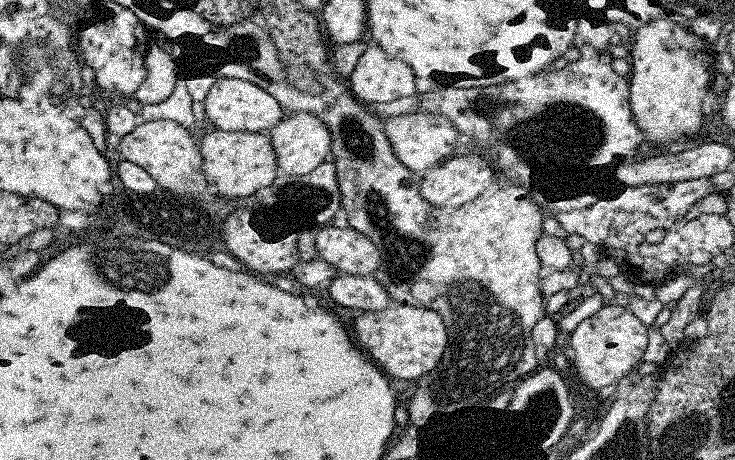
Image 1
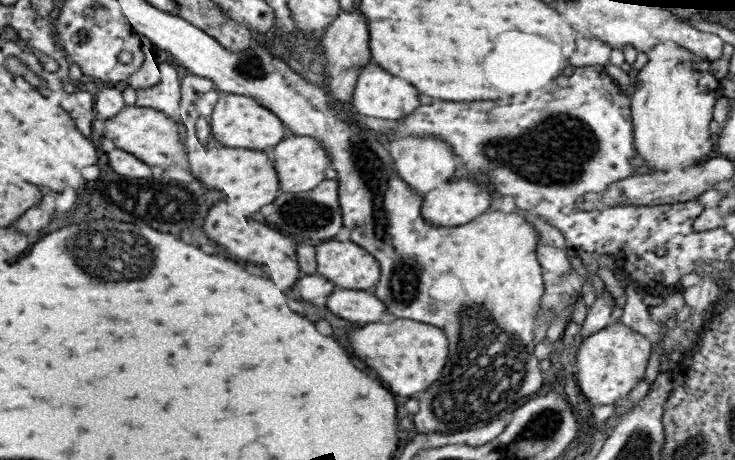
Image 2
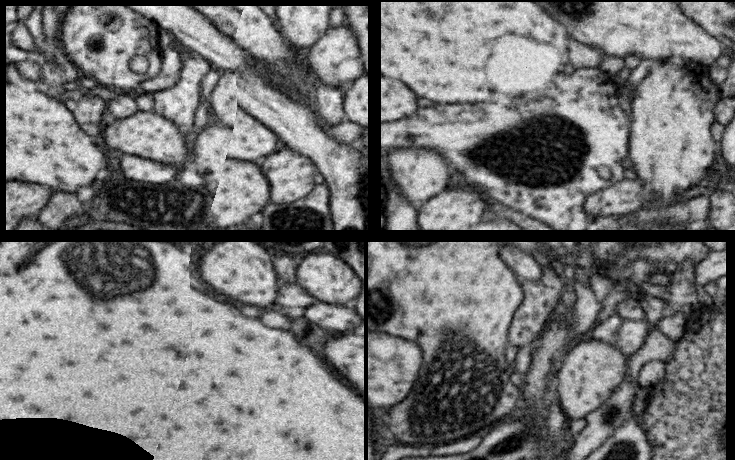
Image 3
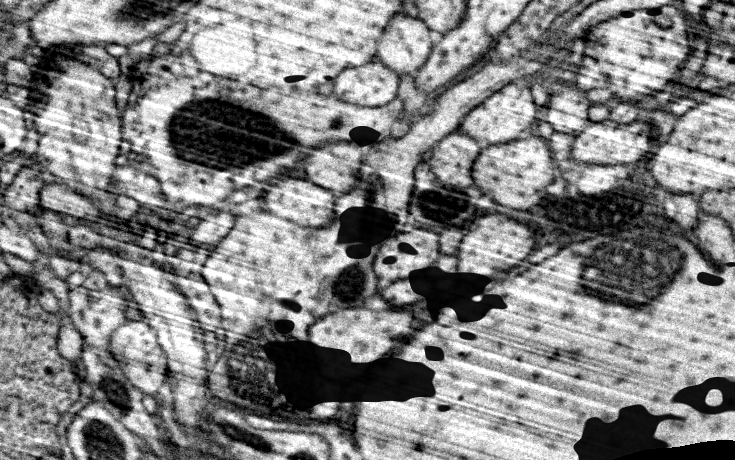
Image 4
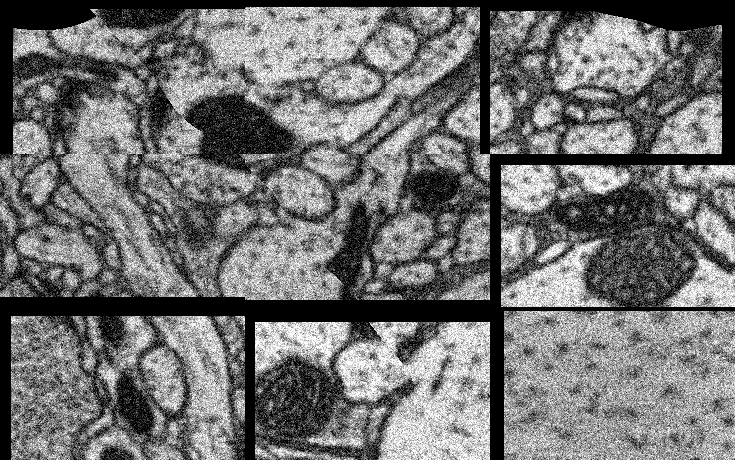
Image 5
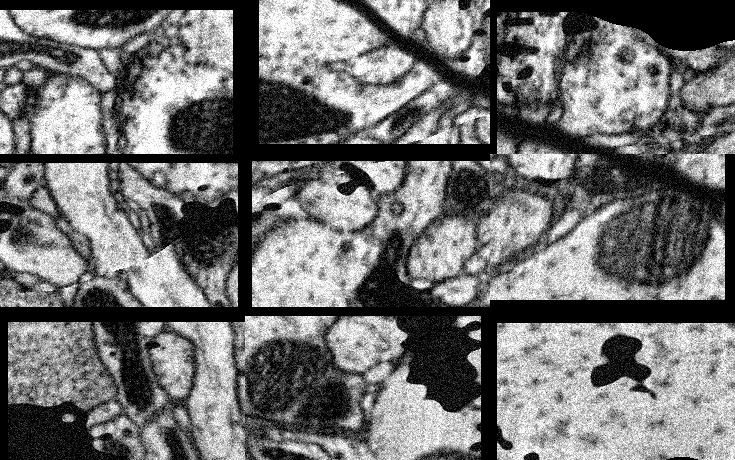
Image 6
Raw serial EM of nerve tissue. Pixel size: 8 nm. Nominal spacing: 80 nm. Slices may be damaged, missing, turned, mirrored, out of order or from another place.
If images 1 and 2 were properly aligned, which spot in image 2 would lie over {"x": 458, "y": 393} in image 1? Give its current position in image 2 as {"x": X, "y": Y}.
{"x": 465, "y": 407}

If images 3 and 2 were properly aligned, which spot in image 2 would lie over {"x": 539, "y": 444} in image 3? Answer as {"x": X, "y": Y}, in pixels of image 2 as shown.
{"x": 558, "y": 432}

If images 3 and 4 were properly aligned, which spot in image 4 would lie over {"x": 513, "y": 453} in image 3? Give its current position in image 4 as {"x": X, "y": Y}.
{"x": 209, "y": 427}

